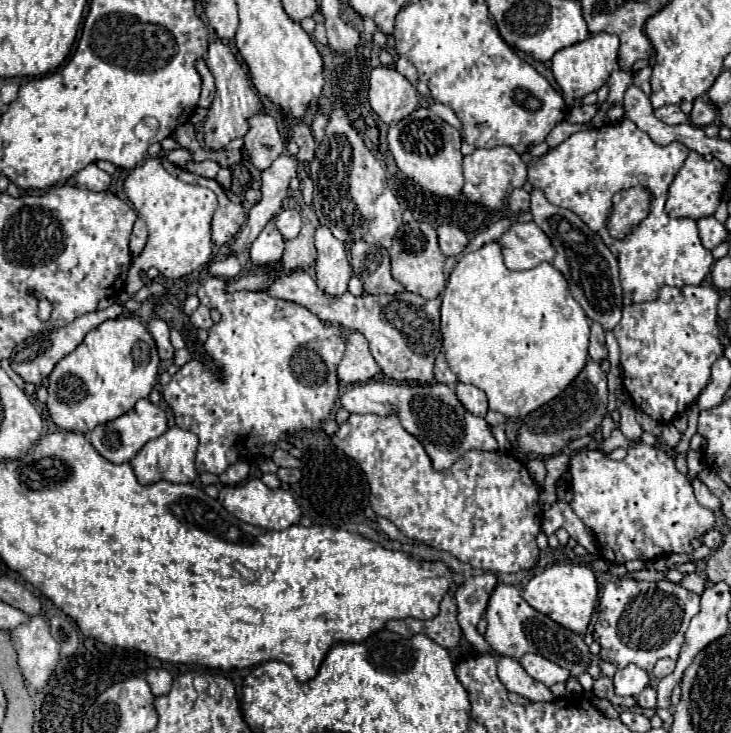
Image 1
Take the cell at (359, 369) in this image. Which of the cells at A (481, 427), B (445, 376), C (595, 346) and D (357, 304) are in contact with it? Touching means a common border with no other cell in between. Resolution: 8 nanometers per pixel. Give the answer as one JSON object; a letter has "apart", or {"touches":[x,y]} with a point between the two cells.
{"A":{"touches":[359,383]},"B":"apart","C":"apart","D":{"touches":[368,347]}}

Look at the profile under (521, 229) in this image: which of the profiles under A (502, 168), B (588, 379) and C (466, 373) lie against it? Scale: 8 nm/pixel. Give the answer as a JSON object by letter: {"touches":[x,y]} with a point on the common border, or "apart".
{"A":"apart","B":"apart","C":{"touches":[513,269]}}

